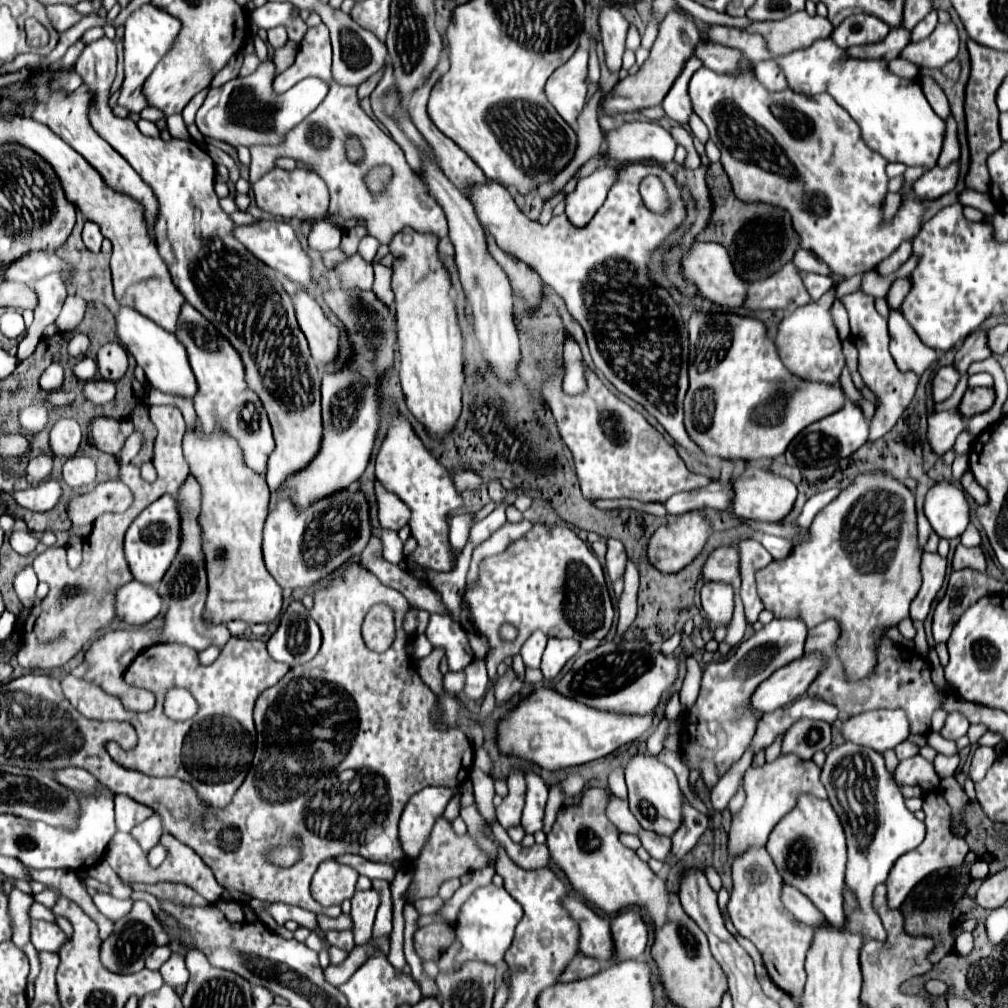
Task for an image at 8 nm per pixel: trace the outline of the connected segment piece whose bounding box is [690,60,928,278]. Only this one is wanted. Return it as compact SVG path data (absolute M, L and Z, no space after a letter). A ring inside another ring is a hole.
M742 60L740 74L716 74L704 66L696 70L690 80L690 98L694 112L708 126L710 138L722 152L720 162L730 176L736 196L744 202L766 202L788 210L800 236L800 246L812 250L836 274L850 278L876 268L902 242L912 242L920 232L928 208L914 190L902 194L902 204L894 218L884 218L882 204L888 192L888 160L862 142L858 124L828 94L802 96L792 90L764 90L760 80L750 72L748 62Z

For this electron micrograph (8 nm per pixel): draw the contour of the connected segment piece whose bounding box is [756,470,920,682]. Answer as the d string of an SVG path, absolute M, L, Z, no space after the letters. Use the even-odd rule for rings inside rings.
M868 470L854 478L854 482L838 494L814 518L808 540L800 542L792 554L774 560L764 570L756 572L758 596L776 618L792 618L800 614L809 629L819 619L832 619L840 626L836 654L848 682L866 678L876 666L876 650L886 628L900 624L908 618L910 602L920 590L920 552L916 548L916 510L914 494L900 480L880 470Z

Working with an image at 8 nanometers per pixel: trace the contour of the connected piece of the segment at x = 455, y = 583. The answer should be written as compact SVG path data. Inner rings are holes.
M464 550L464 552L466 554L460 554L460 558L458 558L458 566L448 574L436 574L436 572L422 570L428 576L432 588L440 594L444 606L448 608L450 618L454 618L456 622L460 622L462 590L466 586L466 574L468 574L470 560L472 560L472 556L468 556L468 550Z

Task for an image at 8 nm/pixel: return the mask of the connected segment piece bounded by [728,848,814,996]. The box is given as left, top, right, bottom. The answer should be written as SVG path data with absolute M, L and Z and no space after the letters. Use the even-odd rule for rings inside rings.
M766 848L748 850L732 862L732 894L728 902L728 914L740 936L748 938L764 958L770 978L790 996L800 996L804 992L806 970L804 960L812 946L814 930L800 920L792 918L782 906L782 878L768 856Z

